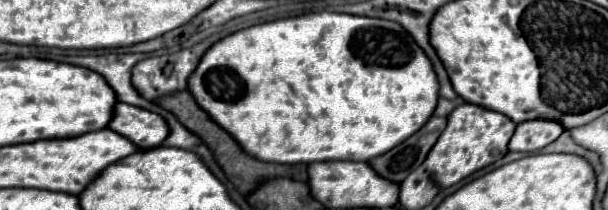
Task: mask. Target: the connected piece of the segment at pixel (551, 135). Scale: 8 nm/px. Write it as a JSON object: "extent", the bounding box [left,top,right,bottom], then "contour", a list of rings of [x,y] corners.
{"extent":[510,120,564,152],"contour":[[[528,120],[516,126],[514,136],[510,138],[510,150],[514,152],[536,152],[554,142],[564,128],[554,120]]]}

